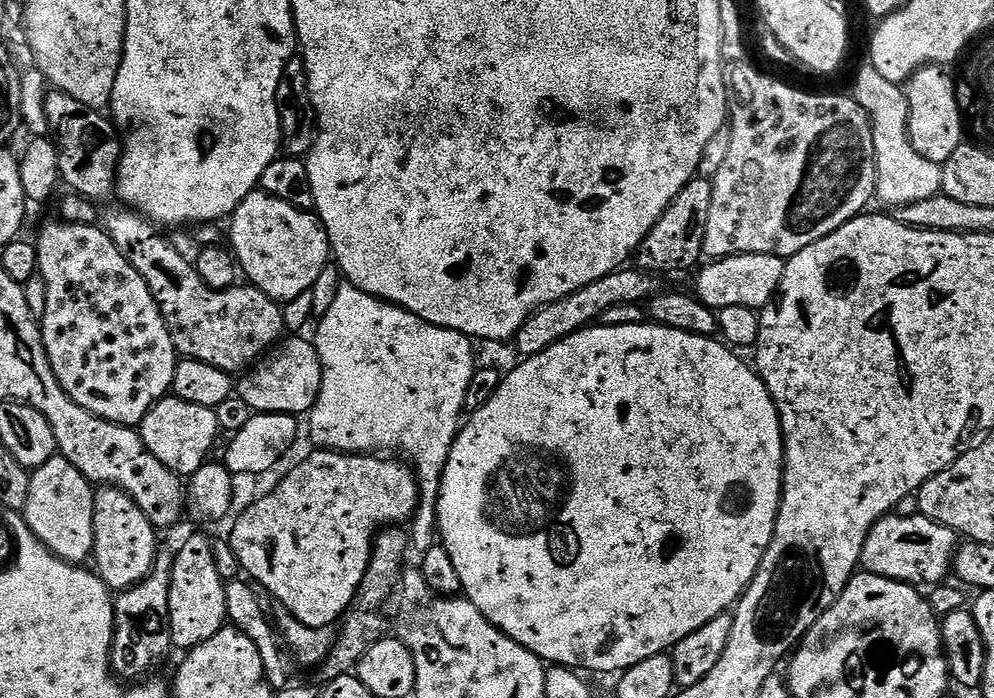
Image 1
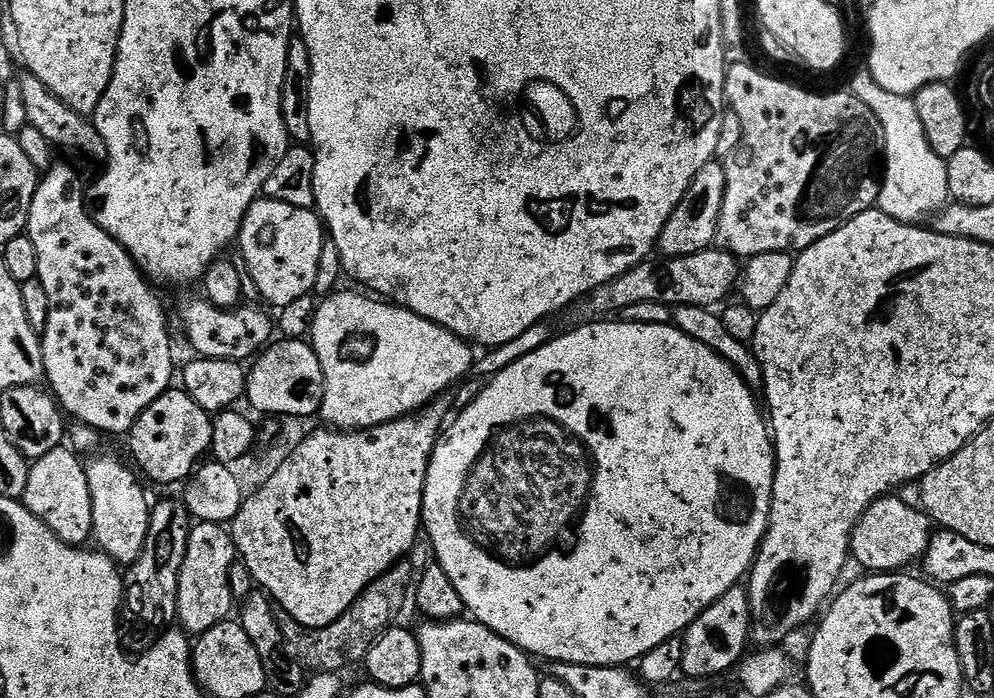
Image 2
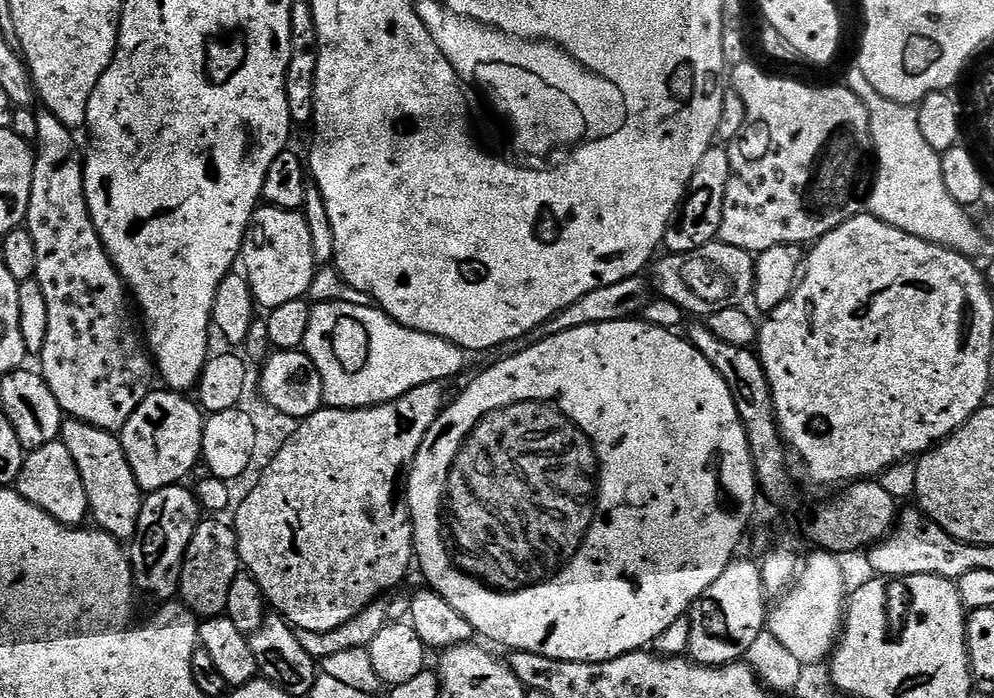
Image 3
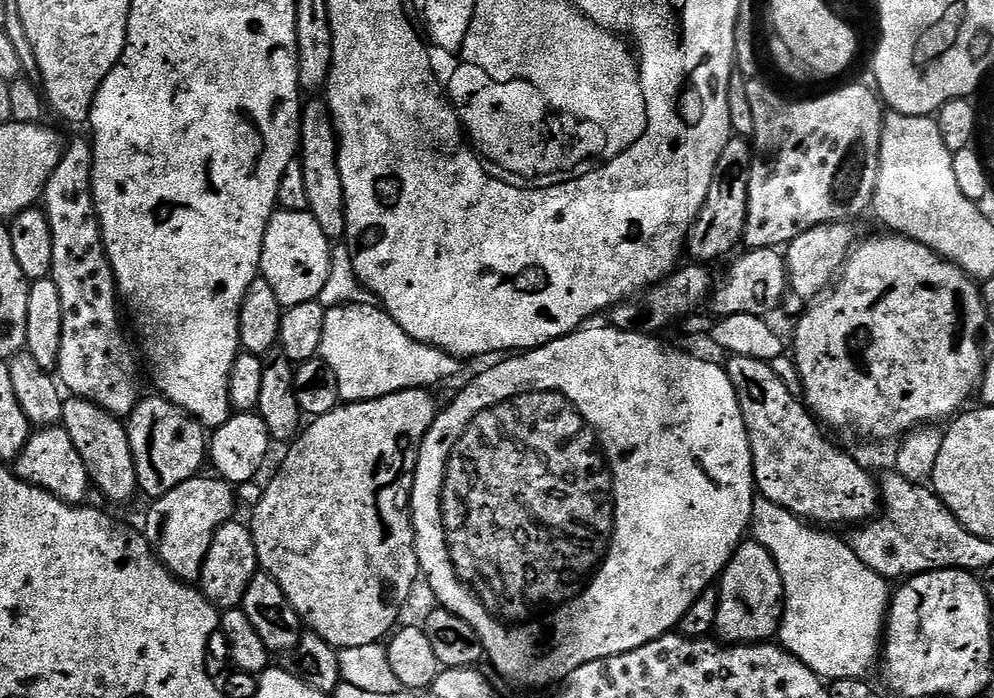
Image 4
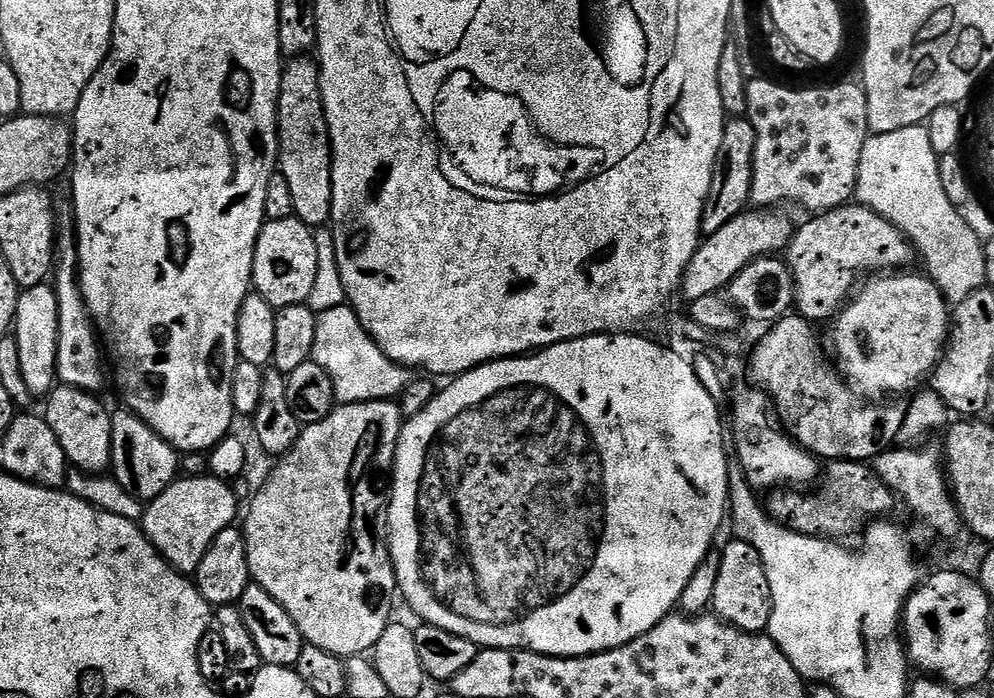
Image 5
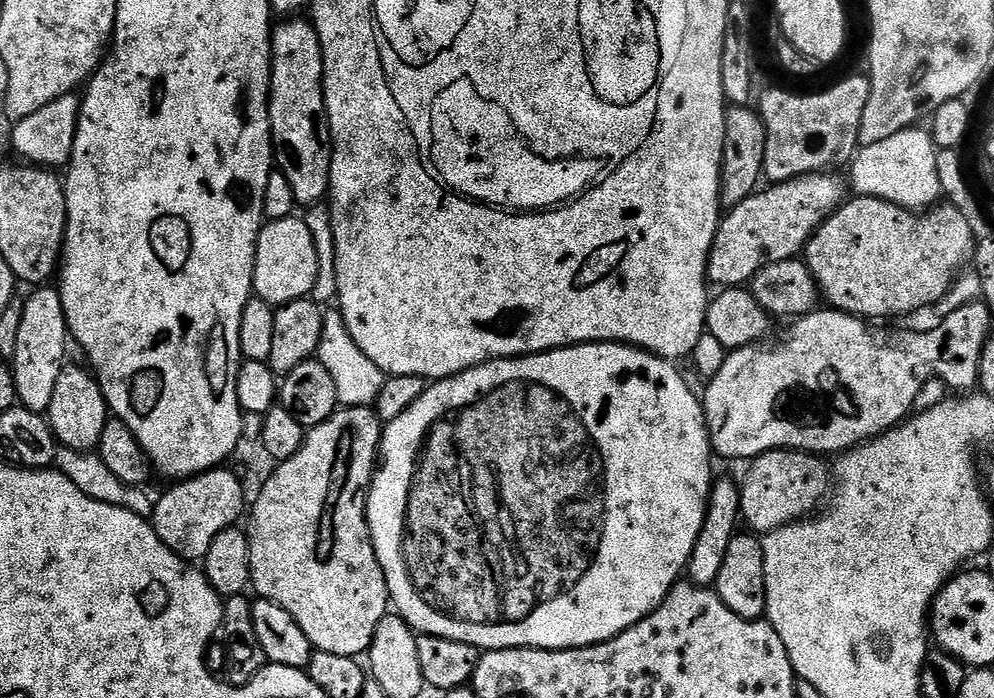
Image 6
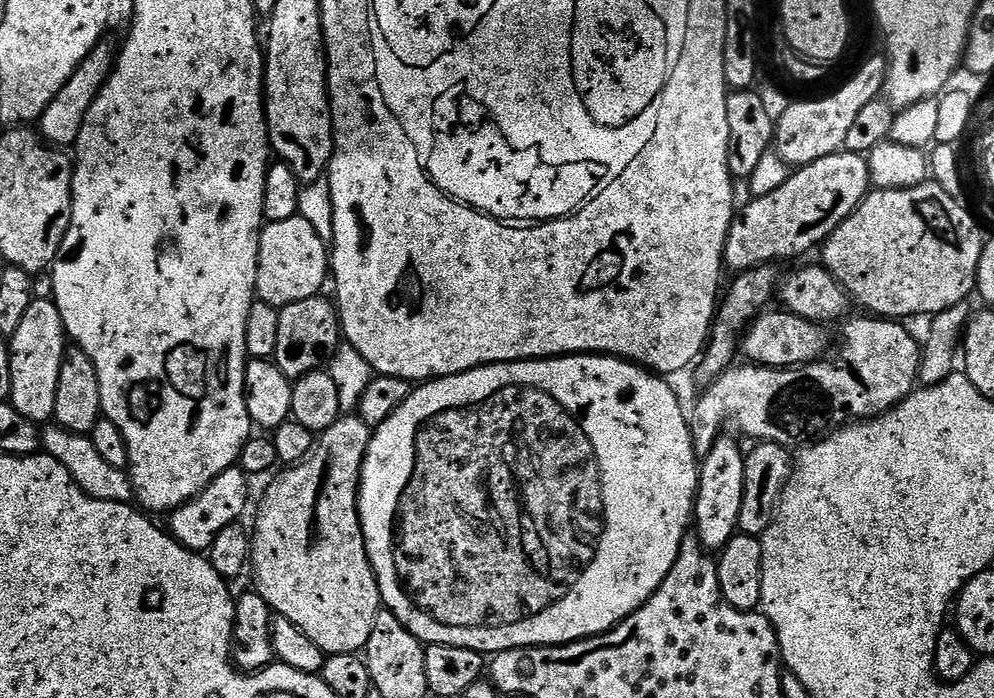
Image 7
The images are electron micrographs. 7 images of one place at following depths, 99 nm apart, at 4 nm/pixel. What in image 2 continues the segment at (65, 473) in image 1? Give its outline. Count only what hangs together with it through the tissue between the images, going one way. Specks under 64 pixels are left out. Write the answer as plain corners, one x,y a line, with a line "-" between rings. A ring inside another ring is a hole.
61,446
31,461
22,501
39,520
50,526
55,536
73,546
87,545
92,534
90,490
86,486
85,465
79,459
71,447

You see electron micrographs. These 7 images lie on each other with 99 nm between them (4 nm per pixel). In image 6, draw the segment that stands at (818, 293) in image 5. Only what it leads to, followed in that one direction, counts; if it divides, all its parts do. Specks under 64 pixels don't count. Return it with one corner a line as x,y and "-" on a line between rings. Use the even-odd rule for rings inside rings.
856,196
820,225
820,229
808,239
808,247
802,256
816,280
819,295
823,299
825,296
831,307
872,321
883,316
904,318
920,307
939,302
951,292
958,277
969,267
977,247
978,240
972,234
970,220
948,202
919,212
873,196

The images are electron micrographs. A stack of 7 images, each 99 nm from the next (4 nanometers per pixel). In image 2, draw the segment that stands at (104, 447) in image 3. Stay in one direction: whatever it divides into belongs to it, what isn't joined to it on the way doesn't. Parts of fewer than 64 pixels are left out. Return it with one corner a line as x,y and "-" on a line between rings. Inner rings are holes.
95,456
91,457
91,459
93,458
92,461
87,461
84,469
86,486
90,490
90,506
92,507
91,539
94,541
94,544
96,540
95,547
103,552
105,556
109,556
116,565
135,565
136,559
140,557
142,550
146,546
146,534
148,533
150,518
152,517
150,499
148,500
143,486
140,485
141,477
127,463
124,465
116,456

